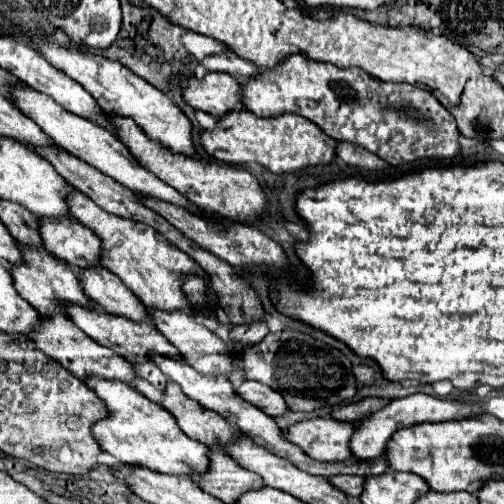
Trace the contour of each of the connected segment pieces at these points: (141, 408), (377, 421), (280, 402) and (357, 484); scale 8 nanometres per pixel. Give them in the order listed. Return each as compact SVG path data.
M87 380L87 386L107 404L109 416L93 428L93 436L99 438L99 446L115 456L121 464L149 468L153 472L169 476L197 476L209 472L209 448L191 440L179 430L173 416L159 404L151 402L127 384L111 384L111 380Z
M411 394L411 396L405 396L405 398L393 400L383 410L375 412L375 416L371 416L371 420L355 422L357 430L355 430L355 436L351 438L351 452L355 452L355 458L359 458L359 460L371 460L371 458L383 456L389 440L393 438L393 434L399 428L409 428L409 426L423 424L423 422L445 422L445 420L473 418L473 416L479 416L483 412L485 410L479 404L473 404L473 402L459 402L459 400L437 398L437 396L429 396L429 394Z
M245 380L237 390L239 390L241 398L245 398L249 404L257 406L271 418L277 418L277 416L283 416L285 412L289 412L285 398L279 392L275 392L273 388L267 388L265 384L259 384L255 380Z
M333 476L333 478L329 478L329 482L335 484L337 488L341 488L347 496L359 498L363 494L365 478L361 478L361 476Z

